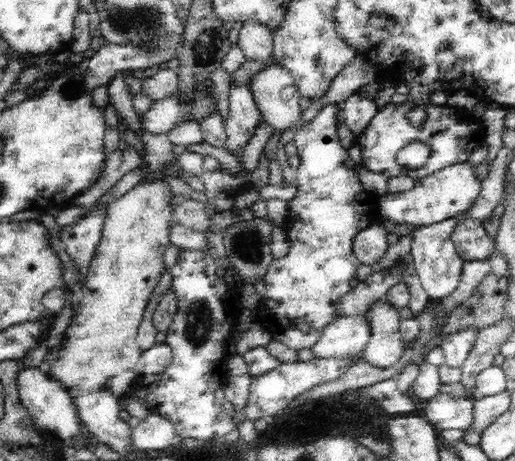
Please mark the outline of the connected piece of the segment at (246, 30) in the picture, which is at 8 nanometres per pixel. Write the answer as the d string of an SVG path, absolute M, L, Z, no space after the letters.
M248 19L242 23L238 45L250 61L268 61L273 59L272 31L259 21Z

